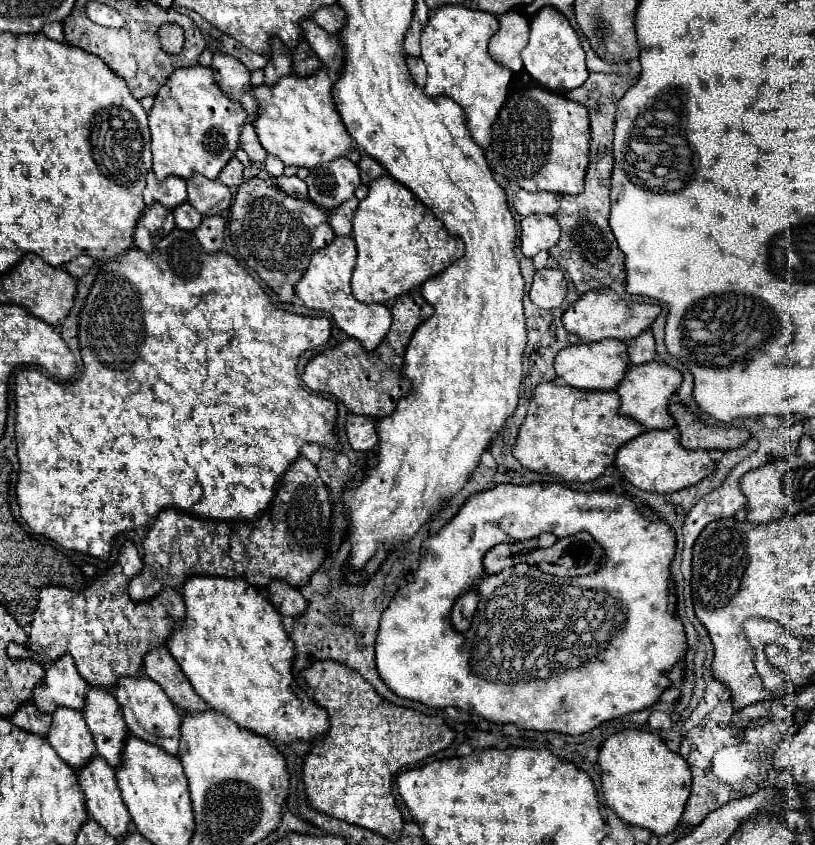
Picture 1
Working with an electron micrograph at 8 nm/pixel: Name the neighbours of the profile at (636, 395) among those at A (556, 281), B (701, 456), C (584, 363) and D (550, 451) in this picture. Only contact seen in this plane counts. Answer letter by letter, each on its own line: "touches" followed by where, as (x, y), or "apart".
A: apart
B: touches (659, 429)
C: touches (623, 377)
D: touches (627, 415)

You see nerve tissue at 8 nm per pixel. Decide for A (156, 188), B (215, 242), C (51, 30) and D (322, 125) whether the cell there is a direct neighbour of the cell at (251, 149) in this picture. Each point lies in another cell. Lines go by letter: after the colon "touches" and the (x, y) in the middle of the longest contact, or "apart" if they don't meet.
A: apart
B: apart
C: apart
D: touches (259, 140)

